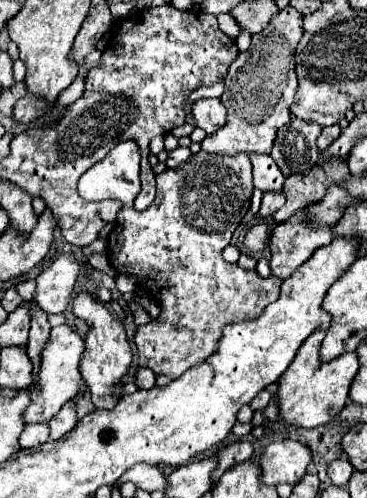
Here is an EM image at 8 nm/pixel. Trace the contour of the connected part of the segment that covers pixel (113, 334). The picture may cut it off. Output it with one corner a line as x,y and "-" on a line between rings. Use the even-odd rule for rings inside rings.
82,291
74,297
72,311
76,317
82,317
90,325
90,331
84,337
84,353
82,353
82,361
80,361
80,373
90,389
92,403
96,409
114,409
114,405
118,403
120,397
114,397
112,389
122,383
122,379
128,373
128,367
132,363
132,347
126,339
126,331
124,331
122,323
100,301
96,301
86,291

